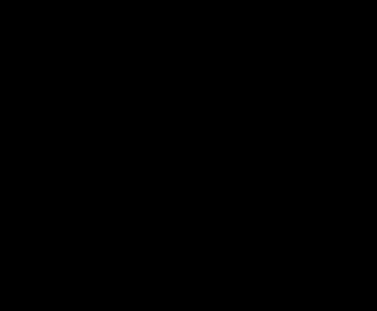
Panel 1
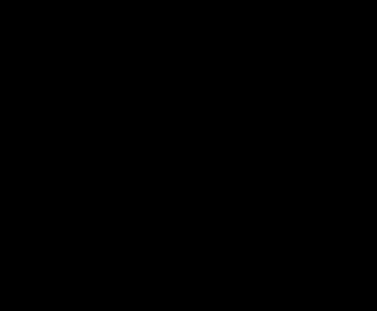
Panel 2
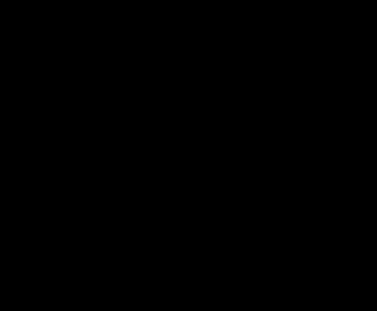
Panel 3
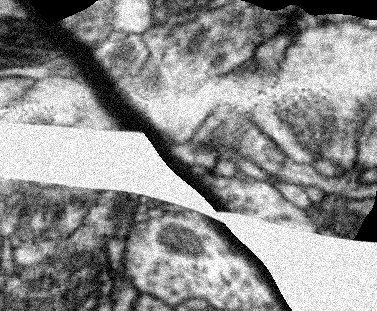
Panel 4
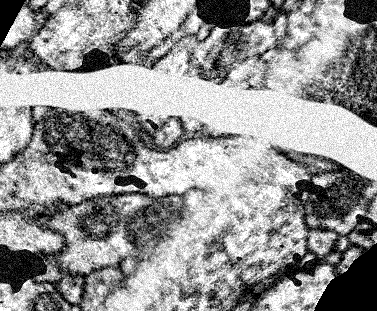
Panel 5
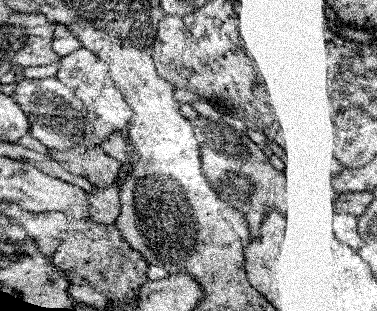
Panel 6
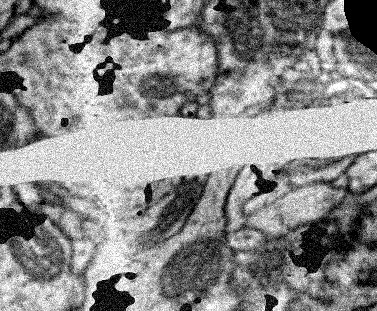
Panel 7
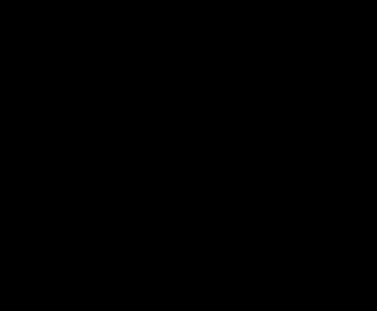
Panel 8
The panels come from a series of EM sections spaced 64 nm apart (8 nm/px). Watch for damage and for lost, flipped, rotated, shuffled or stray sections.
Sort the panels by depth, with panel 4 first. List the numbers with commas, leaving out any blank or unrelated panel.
4, 7, 6, 5

